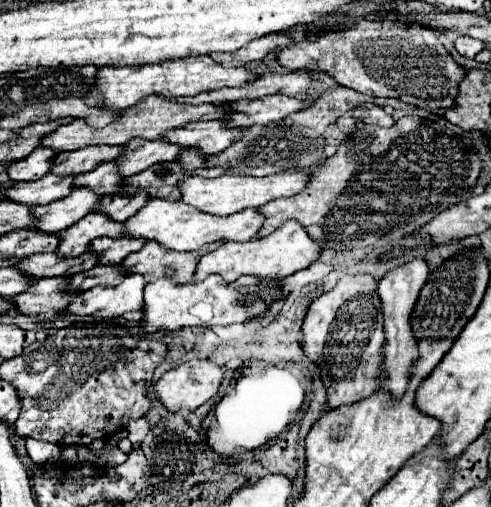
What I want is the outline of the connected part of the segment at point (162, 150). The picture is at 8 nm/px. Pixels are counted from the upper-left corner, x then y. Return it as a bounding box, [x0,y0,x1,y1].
[117,139,183,177]

